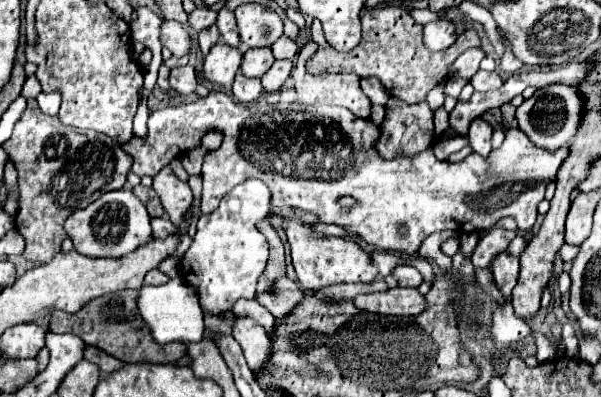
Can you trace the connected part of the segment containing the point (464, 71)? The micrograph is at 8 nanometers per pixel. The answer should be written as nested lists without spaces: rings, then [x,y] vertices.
[[[470,48],[466,50],[462,56],[458,56],[454,60],[454,64],[450,66],[450,76],[460,76],[460,78],[466,78],[470,80],[478,66],[480,66],[480,60],[486,56],[486,52],[482,48]]]

